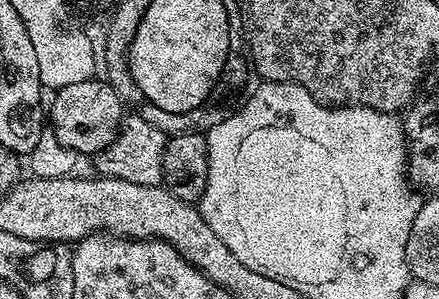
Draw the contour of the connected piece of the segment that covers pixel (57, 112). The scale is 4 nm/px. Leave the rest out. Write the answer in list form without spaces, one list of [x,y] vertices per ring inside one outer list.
[[[93,77],[80,83],[66,84],[53,97],[52,105],[50,101],[48,107],[48,121],[58,143],[70,147],[78,155],[95,155],[112,144],[123,125],[126,107],[107,80]]]

